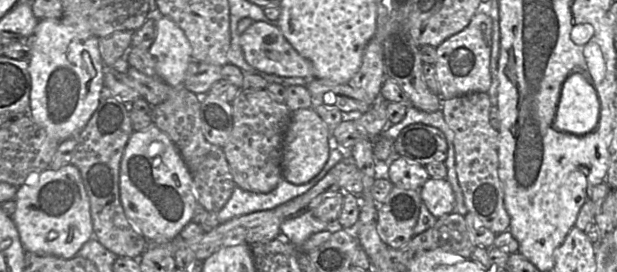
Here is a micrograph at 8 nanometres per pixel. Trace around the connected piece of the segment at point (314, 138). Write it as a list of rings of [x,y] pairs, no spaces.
[[[312,108],[293,112],[282,142],[282,177],[293,185],[308,183],[323,169],[332,147],[327,125]]]

